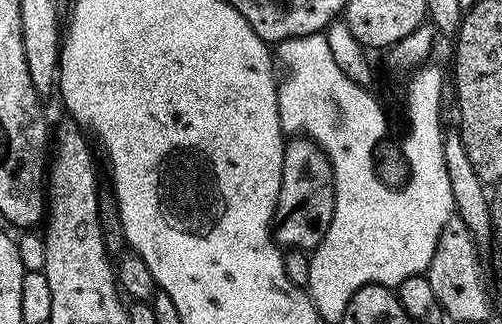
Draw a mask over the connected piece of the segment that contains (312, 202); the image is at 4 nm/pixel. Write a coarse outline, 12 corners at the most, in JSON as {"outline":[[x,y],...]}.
{"outline":[[313,140],[283,148],[273,238],[308,253],[335,208],[327,155]]}

